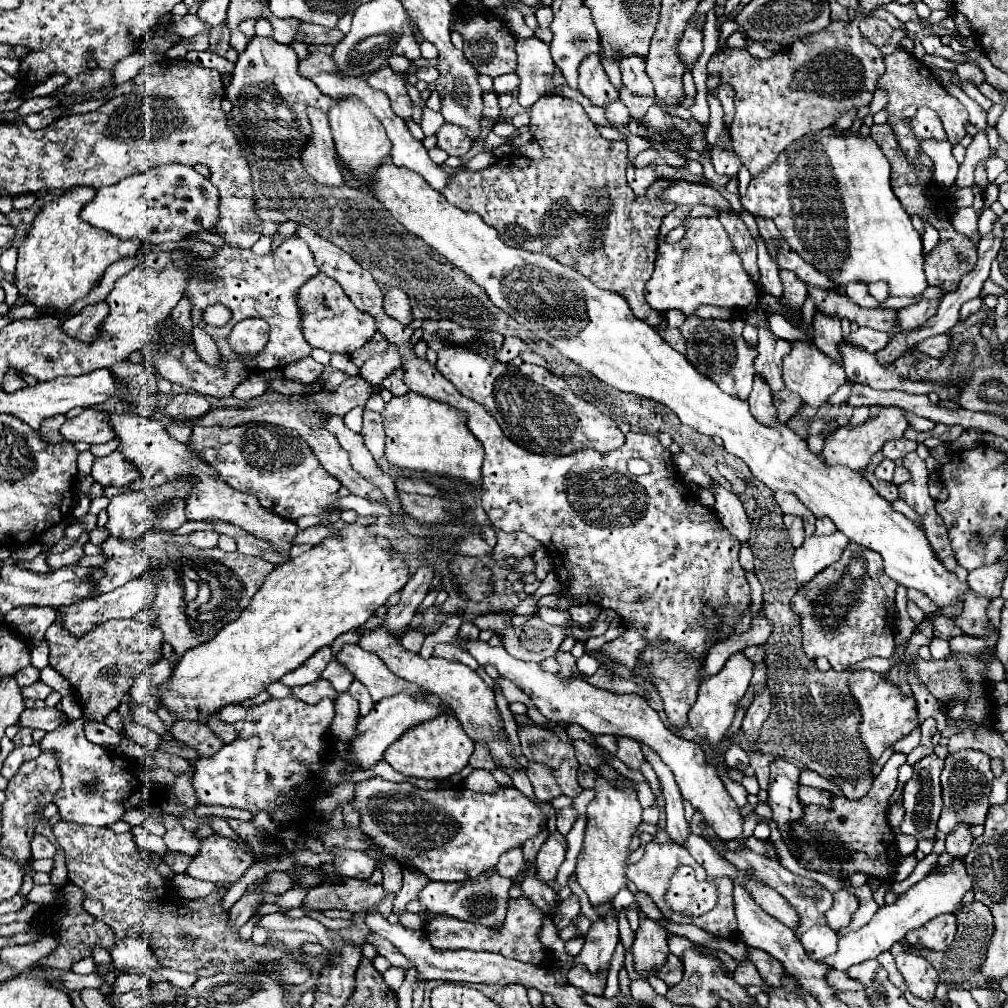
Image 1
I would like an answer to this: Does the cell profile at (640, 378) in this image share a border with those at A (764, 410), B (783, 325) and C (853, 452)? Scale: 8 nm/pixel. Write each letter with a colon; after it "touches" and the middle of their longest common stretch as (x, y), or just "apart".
A: touches (757, 419)
B: apart
C: touches (838, 465)

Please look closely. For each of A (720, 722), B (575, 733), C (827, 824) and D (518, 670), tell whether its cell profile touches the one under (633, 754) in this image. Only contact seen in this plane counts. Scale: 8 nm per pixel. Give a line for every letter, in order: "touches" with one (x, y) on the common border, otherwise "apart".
A: apart
B: apart
C: apart
D: touches (630, 737)

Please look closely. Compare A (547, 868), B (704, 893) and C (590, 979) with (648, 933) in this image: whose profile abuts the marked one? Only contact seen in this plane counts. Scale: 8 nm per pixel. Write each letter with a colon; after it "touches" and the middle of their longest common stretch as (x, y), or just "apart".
A: apart
B: apart
C: apart

